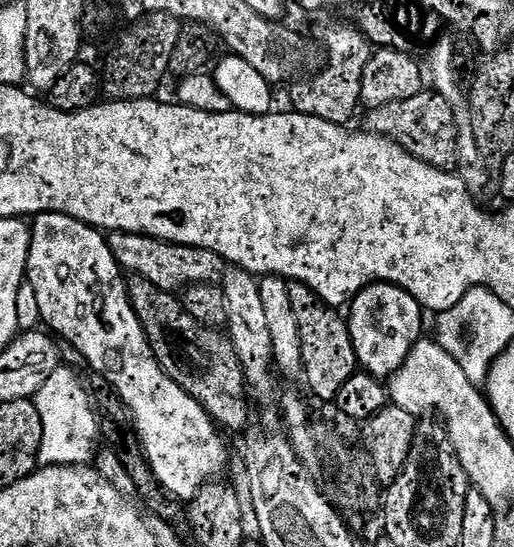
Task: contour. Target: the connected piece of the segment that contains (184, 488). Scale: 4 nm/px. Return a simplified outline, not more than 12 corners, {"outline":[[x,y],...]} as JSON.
{"outline":[[32,219],[44,325],[129,410],[161,489],[193,500],[231,454],[154,356],[102,231]]}

